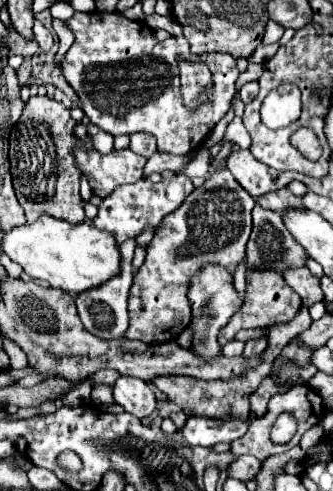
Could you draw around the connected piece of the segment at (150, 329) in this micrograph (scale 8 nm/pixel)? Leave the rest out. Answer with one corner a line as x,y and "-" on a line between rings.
217,169
203,187
195,189
177,211
169,213
165,221
155,229
153,241
147,247
147,257
141,269
135,273
131,291
129,291
129,333
125,337
139,339
145,343
161,343
173,341
177,335
189,325
191,321
191,303
187,299
189,283
193,275
197,275
203,265
215,263
227,269
231,275
235,273
237,265
245,257
245,245
251,235
251,209
255,199
237,185
233,175
227,169

